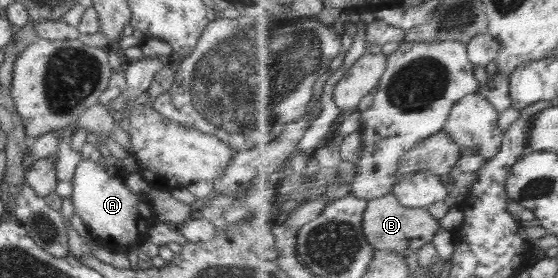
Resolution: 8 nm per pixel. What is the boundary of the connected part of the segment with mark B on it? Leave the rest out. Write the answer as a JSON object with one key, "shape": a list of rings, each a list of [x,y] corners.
{"shape":[[[395,193],[372,200],[364,219],[366,236],[377,251],[398,251],[407,258],[416,254],[427,243],[433,243],[435,236],[442,228],[441,220],[436,218],[428,207],[404,206]]]}

